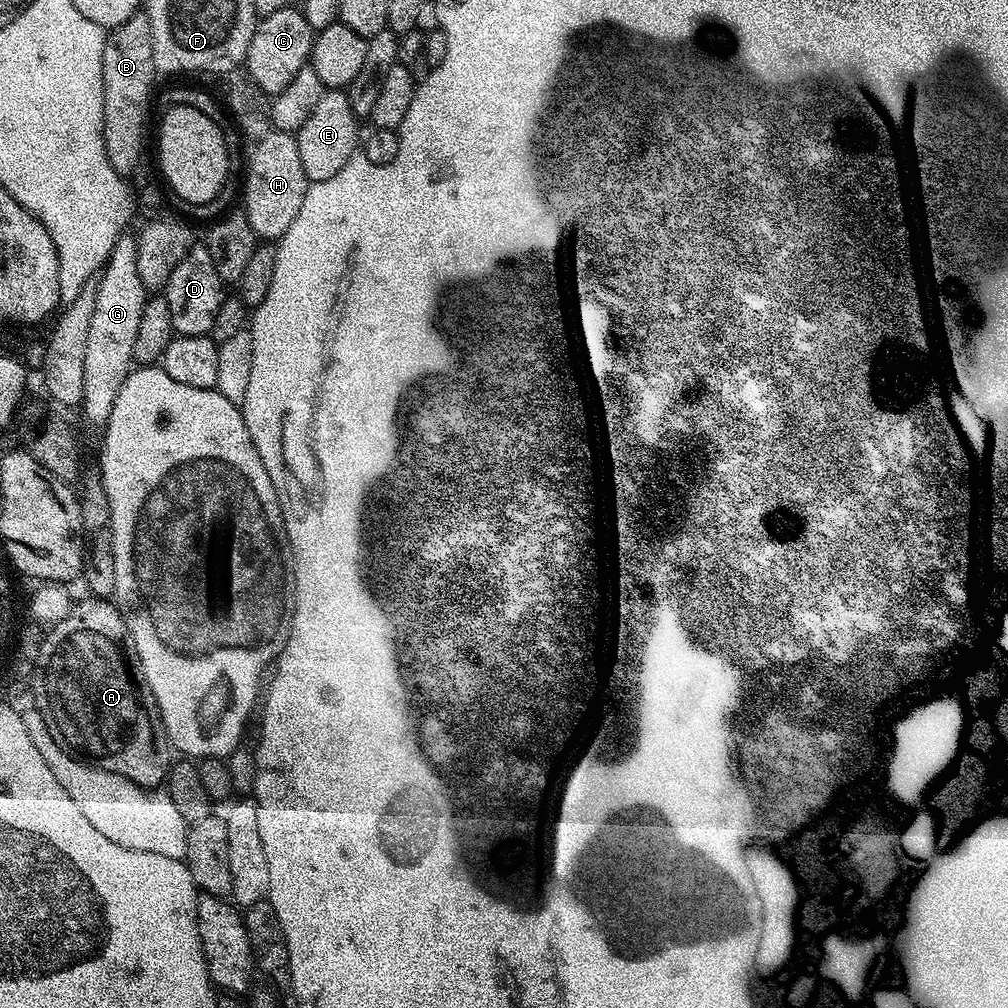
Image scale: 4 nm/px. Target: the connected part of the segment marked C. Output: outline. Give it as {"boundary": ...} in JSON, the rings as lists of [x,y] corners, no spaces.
{"boundary":[[[299,7],[279,8],[265,12],[257,19],[256,29],[250,38],[248,53],[244,59],[248,76],[260,89],[269,94],[281,92],[290,84],[294,74],[309,63],[312,55],[314,30],[306,22]]]}

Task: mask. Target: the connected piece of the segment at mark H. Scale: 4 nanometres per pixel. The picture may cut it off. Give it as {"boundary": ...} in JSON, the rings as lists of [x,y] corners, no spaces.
{"boundary":[[[267,132],[255,141],[252,157],[248,160],[248,177],[244,180],[244,205],[242,211],[264,242],[276,242],[286,234],[290,222],[298,214],[308,193],[309,180],[302,170],[302,158],[298,158],[298,146],[291,132]]]}

